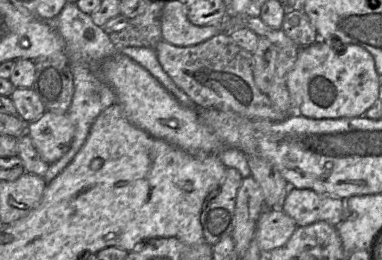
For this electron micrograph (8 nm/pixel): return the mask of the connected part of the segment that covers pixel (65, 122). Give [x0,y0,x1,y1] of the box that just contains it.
[27,112,75,164]

